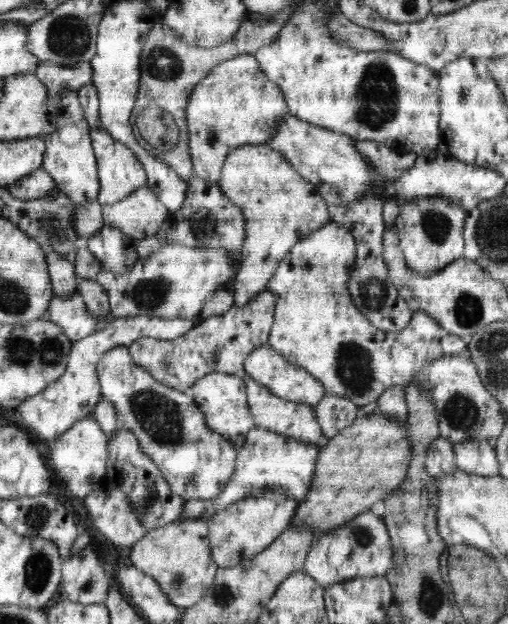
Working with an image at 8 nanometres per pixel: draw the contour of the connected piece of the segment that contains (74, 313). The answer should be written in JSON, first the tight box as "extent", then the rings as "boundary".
{"extent":[47,293,107,342],"boundary":[[[79,293],[64,300],[54,296],[50,303],[51,311],[47,319],[60,325],[72,342],[83,339],[107,325],[107,321],[101,316],[95,317],[87,310],[87,305]]]}

